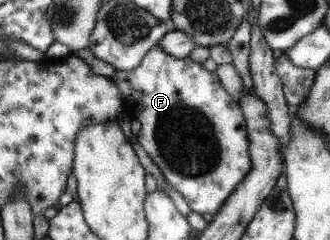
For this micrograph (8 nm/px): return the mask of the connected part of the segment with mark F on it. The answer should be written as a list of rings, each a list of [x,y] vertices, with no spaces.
[[[154,45],[146,52],[138,67],[130,71],[115,70],[115,78],[111,80],[116,84],[123,99],[123,105],[128,115],[136,119],[140,123],[141,128],[136,136],[137,142],[141,148],[146,152],[146,155],[154,162],[154,165],[161,171],[163,179],[169,183],[182,197],[186,200],[190,211],[194,213],[210,213],[212,216],[219,210],[219,207],[226,201],[226,198],[234,191],[234,188],[241,183],[250,171],[250,156],[249,156],[249,139],[246,135],[245,119],[241,114],[237,103],[221,88],[220,82],[215,72],[208,71],[201,63],[194,62],[189,57],[176,59],[174,56],[168,55],[162,51],[160,47]]]

